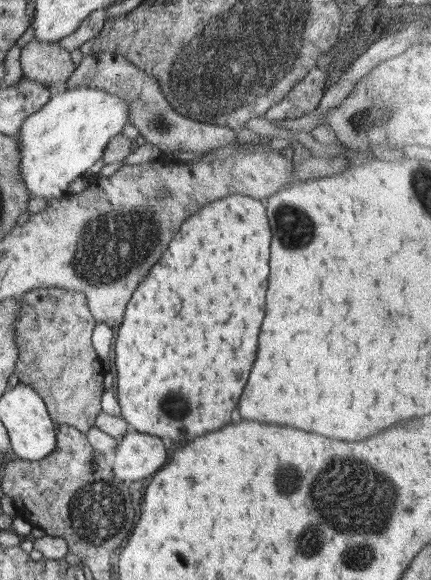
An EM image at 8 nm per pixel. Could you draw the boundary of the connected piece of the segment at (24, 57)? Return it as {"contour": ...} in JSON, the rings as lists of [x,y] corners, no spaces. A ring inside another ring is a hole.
{"contour":[[[37,39],[21,48],[20,63],[23,78],[39,82],[50,91],[62,88],[76,69],[69,50],[58,42]]]}

